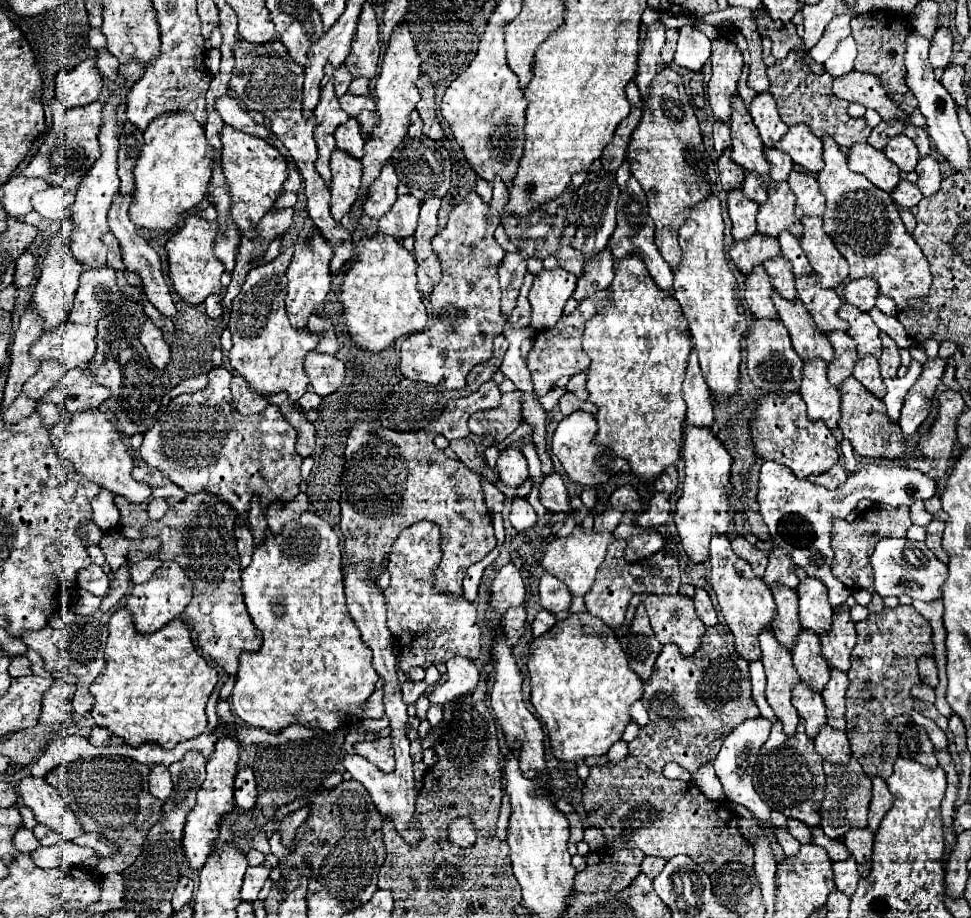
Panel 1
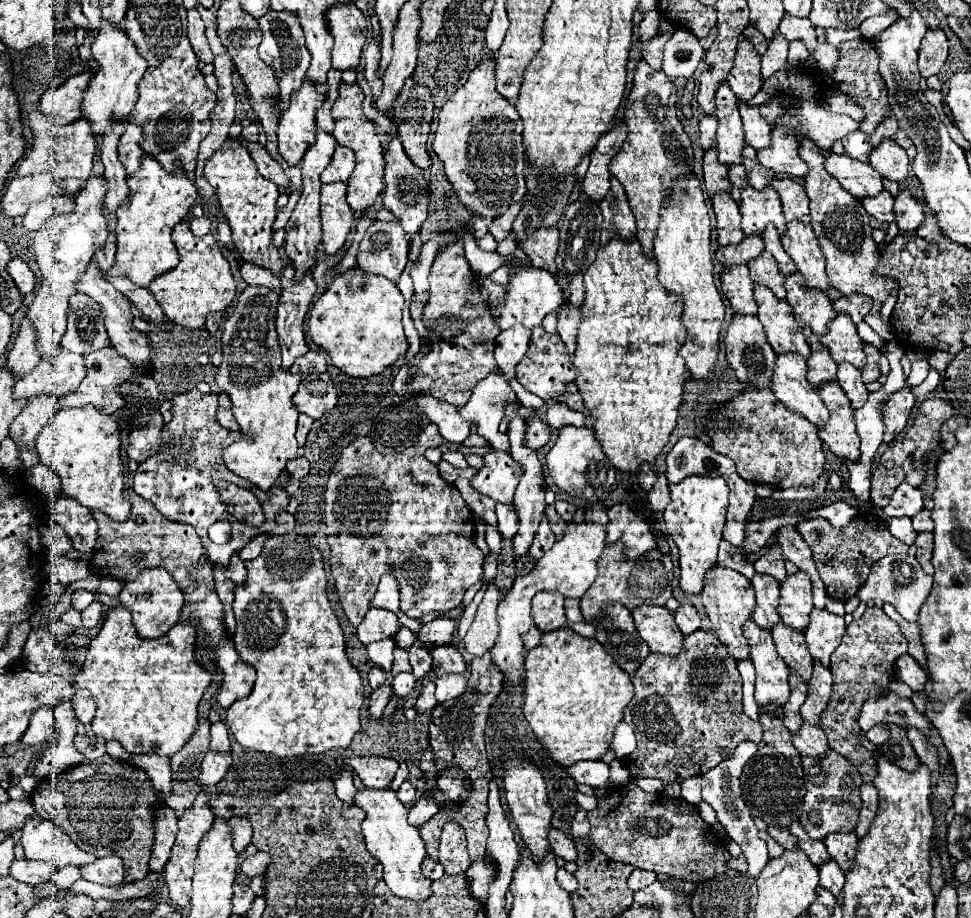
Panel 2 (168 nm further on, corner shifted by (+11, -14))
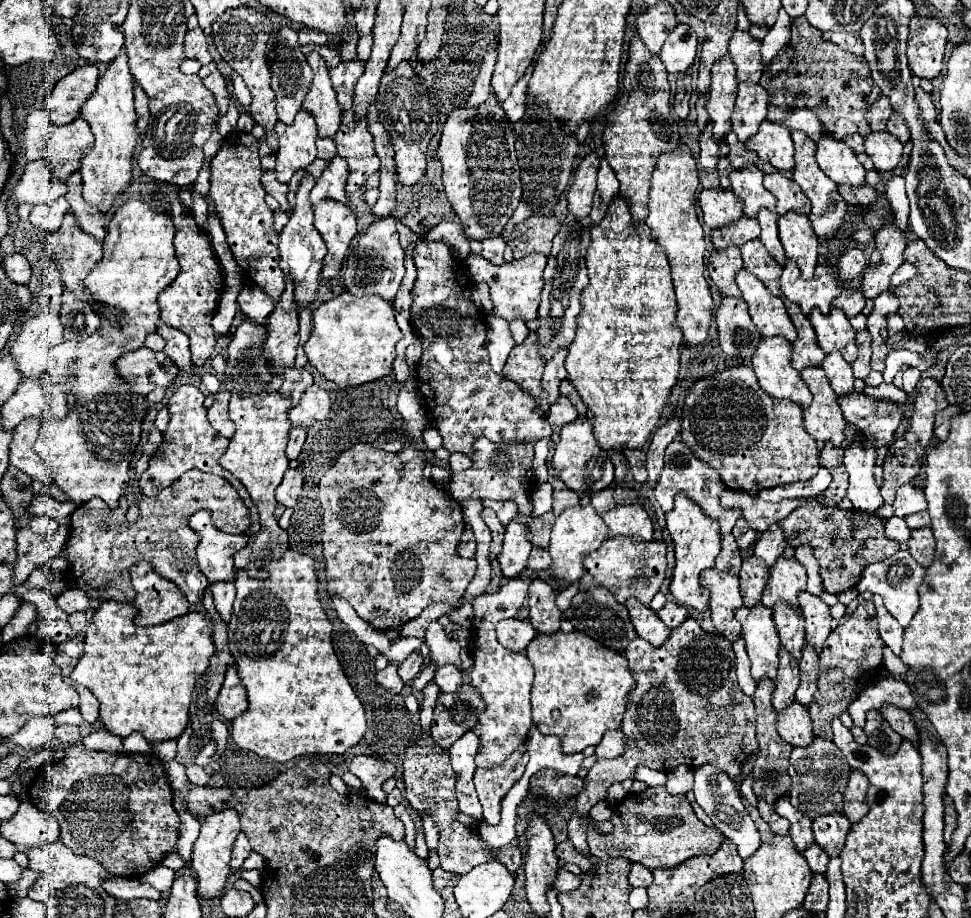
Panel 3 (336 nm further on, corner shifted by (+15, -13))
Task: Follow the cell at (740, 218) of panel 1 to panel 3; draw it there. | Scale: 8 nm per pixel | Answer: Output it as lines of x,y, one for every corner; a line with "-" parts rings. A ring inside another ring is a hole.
706,189
700,193
700,209
704,223
714,231
736,223
742,217
742,203
730,189

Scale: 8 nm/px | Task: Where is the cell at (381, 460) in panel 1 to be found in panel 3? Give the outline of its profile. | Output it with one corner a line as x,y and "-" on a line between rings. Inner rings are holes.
412,441
406,447
402,447
398,453
388,453
388,451
376,449
376,447
372,447
372,443
356,443
350,449
342,451
338,455
338,459
332,461
332,467
318,481
318,499
320,499
322,509
324,509
322,545
324,545
324,559
328,561
328,571
326,571
328,595
336,595
336,597
348,601
354,607
354,611
358,613
358,617
362,617
364,621
368,621
372,625
378,625
374,629
380,629
380,631
402,627
406,621
418,617
430,603
458,603
464,589
468,587
468,583
472,581
472,577
476,573
476,561
460,557
456,551
460,545
460,535
466,527
460,503
448,495
448,489
438,489
434,485
434,481
426,479
422,475
422,467
424,467
424,451

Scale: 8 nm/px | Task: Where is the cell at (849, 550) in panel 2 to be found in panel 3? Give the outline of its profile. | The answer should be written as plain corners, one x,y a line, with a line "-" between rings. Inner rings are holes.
808,501
810,505
798,507
792,511
786,519
780,521
780,527
784,531
786,543
792,547
808,543
820,563
820,575
822,575
822,585
824,591
828,593
842,593
846,589
856,587
860,581
860,575
864,567
870,563
882,561
892,557
900,545
896,541
886,539
884,535
884,521
878,515
868,515
864,511
842,511
836,507
824,507
816,505
814,501

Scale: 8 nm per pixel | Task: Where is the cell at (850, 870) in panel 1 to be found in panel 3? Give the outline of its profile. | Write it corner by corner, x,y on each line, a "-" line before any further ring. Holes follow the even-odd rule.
812,843
812,847
808,847
802,855
806,857
814,875
824,875
824,871
828,869
828,859
830,859
824,849
820,849
816,843

